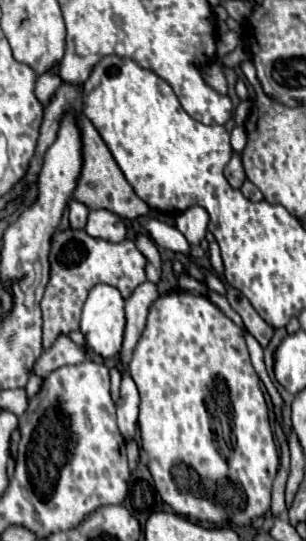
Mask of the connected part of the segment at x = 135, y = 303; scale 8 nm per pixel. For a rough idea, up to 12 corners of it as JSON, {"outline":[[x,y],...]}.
{"outline":[[142,283],[126,301],[122,361],[146,325],[148,309],[158,299],[156,283]]}

